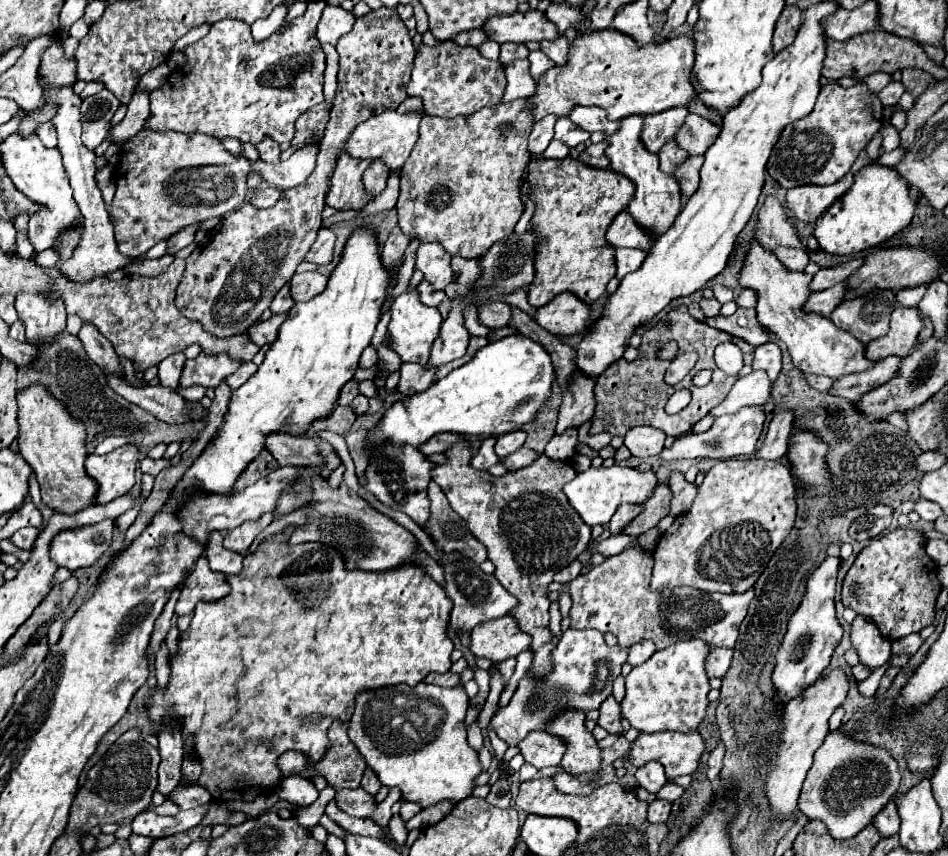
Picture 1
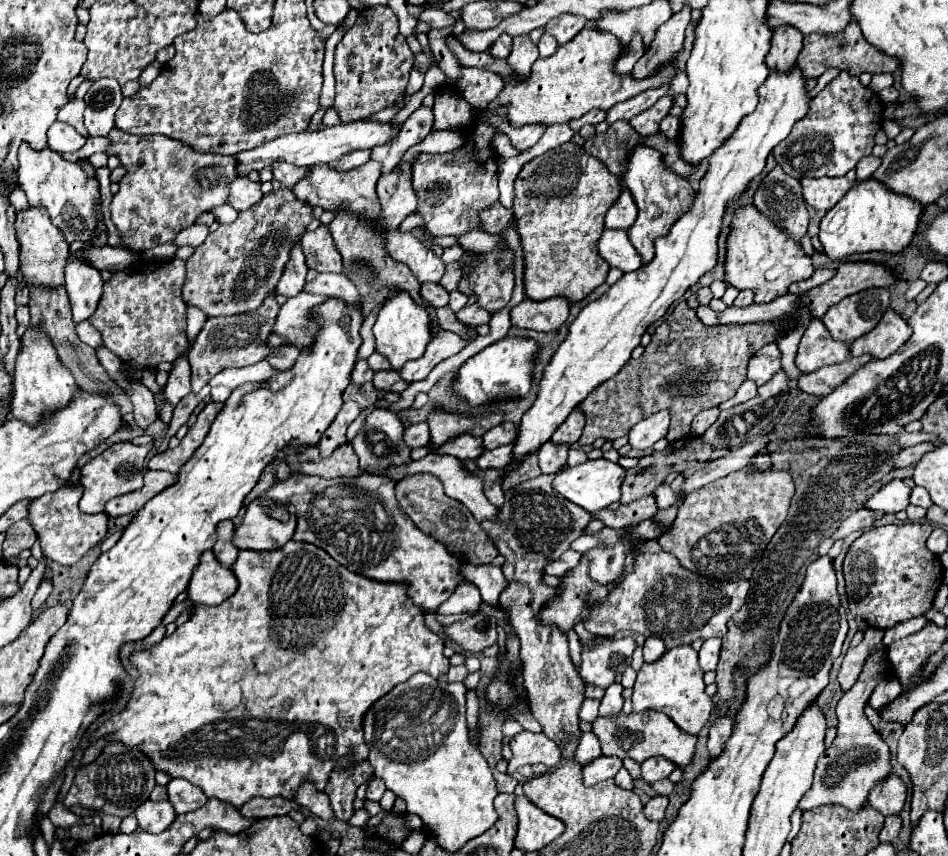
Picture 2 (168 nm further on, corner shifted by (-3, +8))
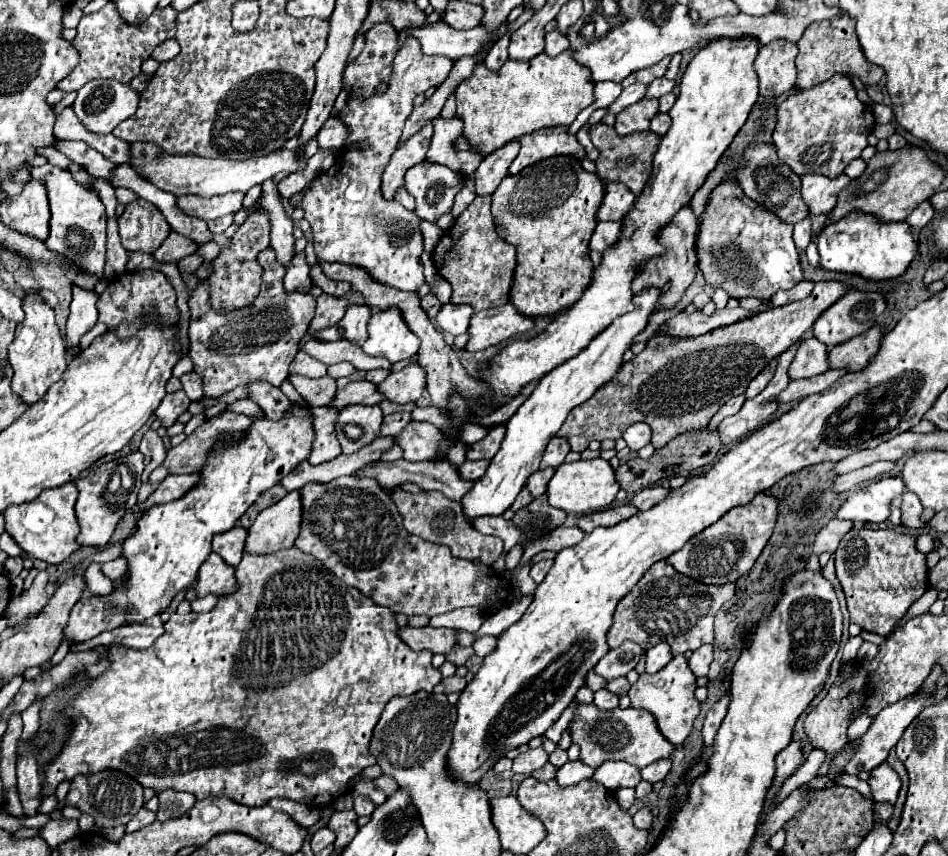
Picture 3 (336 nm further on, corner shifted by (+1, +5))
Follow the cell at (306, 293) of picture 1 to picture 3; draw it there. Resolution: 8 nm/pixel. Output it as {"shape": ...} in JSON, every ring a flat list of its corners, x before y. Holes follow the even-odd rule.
{"shape":[[352,305,336,325,323,329,312,337,316,341,348,339,350,343,362,347,364,341,368,339,366,325,368,325,370,315,372,315,372,311,368,305]]}

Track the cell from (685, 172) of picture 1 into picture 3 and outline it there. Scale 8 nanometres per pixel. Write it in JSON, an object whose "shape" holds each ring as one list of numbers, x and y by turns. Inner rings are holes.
{"shape":[[598,123,592,131,590,131,590,139,594,143,594,147,598,149,600,157,596,159,596,167,598,167,598,175,602,179,608,179,608,181,620,181,624,183,634,195,638,195,644,185,648,183,650,179,650,173,652,173,652,159,654,159,654,153,656,153,656,147,660,143,660,137,654,135,652,131,636,131,636,133,630,133,630,135,624,135,620,137,614,127,608,127,604,123]]}

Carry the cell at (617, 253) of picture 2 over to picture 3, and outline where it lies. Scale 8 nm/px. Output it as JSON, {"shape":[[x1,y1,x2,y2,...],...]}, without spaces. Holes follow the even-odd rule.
{"shape":[[598,221,594,233,592,233,592,239,590,239,590,249,594,251,604,251,608,249,610,245,616,243,620,235,620,225,614,223,614,221]]}

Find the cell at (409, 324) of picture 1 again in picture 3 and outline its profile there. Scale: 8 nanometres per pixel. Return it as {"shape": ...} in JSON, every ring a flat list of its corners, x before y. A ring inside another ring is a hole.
{"shape":[[380,311,372,313,368,321,368,341,364,343,364,353,374,357,386,357,390,363,410,359,416,355,420,343,408,331,400,311]]}

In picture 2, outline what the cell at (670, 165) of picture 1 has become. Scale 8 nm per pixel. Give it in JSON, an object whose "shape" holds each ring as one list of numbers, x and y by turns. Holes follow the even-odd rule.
{"shape":[[666,116,660,122,660,132,664,132,664,136,668,140,678,140,680,138,680,118,676,116]]}

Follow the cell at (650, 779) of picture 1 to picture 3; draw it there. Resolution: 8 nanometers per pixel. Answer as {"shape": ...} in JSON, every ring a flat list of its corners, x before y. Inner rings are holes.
{"shape":[[660,759,642,769,642,779,648,783,658,783,668,775,668,771,670,771,670,759]]}

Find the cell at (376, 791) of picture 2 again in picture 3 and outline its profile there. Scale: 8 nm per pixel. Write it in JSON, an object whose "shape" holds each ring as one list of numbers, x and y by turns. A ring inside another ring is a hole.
{"shape":[[362,795,354,797,354,811,356,811,358,817,360,815,372,815,374,809,376,809,376,805,368,797,362,797]]}

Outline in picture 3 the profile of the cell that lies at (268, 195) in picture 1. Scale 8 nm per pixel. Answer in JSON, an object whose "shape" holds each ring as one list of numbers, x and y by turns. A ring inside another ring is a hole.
{"shape":[[224,193,212,199,196,199,196,195,176,197,176,205,190,217,198,217,204,221,218,219,228,213,236,213,242,209,244,193]]}

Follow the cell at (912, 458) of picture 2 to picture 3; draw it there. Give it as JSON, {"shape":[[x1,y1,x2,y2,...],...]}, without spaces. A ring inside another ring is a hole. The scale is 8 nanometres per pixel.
{"shape":[[880,461,880,463,874,463,874,465,868,465,864,469,856,469,856,471,850,471,846,475,838,475,834,479,834,491,836,493,848,493,852,491,856,485,862,485,882,473,888,473,890,469,894,467,894,461]]}

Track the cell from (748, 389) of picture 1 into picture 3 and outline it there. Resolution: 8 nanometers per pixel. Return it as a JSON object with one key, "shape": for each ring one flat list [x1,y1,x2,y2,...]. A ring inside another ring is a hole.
{"shape":[[738,395,738,397,728,399,728,401,718,409,718,413,712,417,710,425,712,425,712,427,718,427,718,423,720,423,724,417,728,417,728,415,736,415,736,413,740,411,740,407,742,407,742,403,744,403,744,401,746,401,746,397,744,397,744,395]]}

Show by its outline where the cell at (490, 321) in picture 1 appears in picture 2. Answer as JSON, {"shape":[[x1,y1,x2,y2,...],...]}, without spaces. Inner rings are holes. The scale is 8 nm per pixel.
{"shape":[[472,304,472,306,464,306,462,310,456,312,458,320,462,324,468,324,468,326,480,326,480,324,488,324,490,322,490,312,480,308,478,304]]}

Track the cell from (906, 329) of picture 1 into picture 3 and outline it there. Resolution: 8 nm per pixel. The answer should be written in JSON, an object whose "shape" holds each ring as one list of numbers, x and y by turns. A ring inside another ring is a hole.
{"shape":[[874,325,872,329,864,331,864,335,850,339,848,343,830,347,828,349,830,369,846,369,848,373,860,371,880,349,880,339,882,339,882,331,878,325]]}

